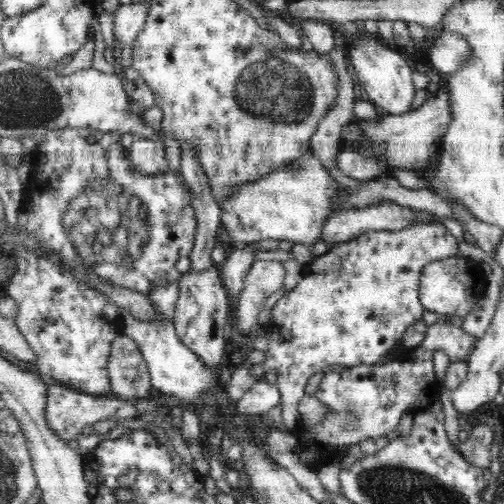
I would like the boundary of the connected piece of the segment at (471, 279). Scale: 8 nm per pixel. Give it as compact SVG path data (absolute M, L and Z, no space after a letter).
M446 257L430 262L420 274L420 302L426 310L437 312L440 315L466 318L466 315L476 308L478 300L482 297L487 284L486 278L487 275L482 270L481 263L470 257Z

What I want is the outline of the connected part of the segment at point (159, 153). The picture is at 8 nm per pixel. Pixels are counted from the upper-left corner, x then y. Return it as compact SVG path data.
M134 138L129 154L133 168L145 176L154 176L169 169L165 146L160 141Z

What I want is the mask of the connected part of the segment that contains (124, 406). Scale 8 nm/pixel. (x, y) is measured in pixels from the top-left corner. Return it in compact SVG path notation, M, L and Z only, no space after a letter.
M48 381L48 402L44 408L44 419L62 441L68 443L70 440L75 440L81 430L89 425L94 425L96 422L111 419L112 421L128 420L139 416L139 412L134 404L129 400L118 399L112 395L109 397L96 397L93 394L82 393L70 390L57 382Z

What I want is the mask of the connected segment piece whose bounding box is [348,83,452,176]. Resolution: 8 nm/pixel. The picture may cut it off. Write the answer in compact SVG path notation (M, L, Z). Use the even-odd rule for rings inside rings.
M443 83L439 86L439 89L434 94L429 94L423 104L404 114L391 115L390 113L384 113L380 111L381 117L378 120L363 120L355 118L350 122L353 125L357 125L360 132L360 140L355 143L355 148L350 145L348 148L355 150L365 157L380 156L386 160L387 174L393 174L400 172L400 170L421 172L430 167L430 160L432 156L436 156L436 148L438 148L438 140L447 134L447 129L452 120L452 109L450 106L450 97L448 97L447 86L443 86Z

